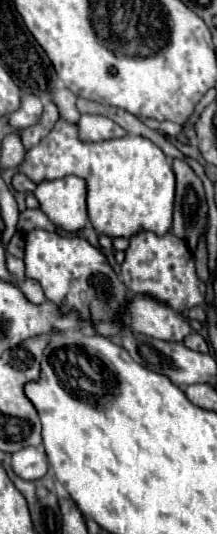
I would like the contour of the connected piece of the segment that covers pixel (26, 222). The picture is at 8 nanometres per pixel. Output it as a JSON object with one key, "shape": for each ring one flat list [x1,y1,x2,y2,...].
{"shape":[[25,209,19,215,17,223,19,231,31,231,31,229,45,229,45,231,57,231,57,227,49,221,49,217,41,209]]}

